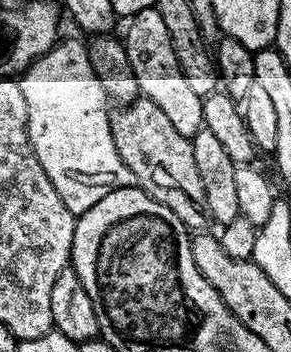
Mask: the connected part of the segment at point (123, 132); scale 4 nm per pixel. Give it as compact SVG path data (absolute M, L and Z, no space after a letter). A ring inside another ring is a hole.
M139 98L131 104L119 107L117 111L110 118L112 142L116 142L116 154L120 154L124 166L132 170L134 184L152 198L156 198L156 202L168 206L168 210L172 210L172 214L176 214L176 218L180 218L180 222L184 222L187 229L209 229L212 221L208 201L204 195L204 185L200 182L200 173L196 171L196 161L192 159L191 137L177 132L172 127L172 122L168 122L164 110L160 110L160 106L156 106L156 102L151 100Z

